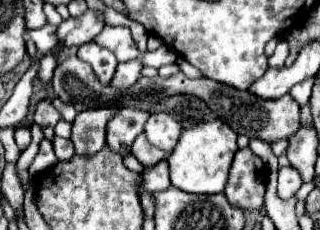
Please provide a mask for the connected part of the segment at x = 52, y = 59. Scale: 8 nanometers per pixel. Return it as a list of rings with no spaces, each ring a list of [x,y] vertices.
[[[52,51],[50,53],[46,53],[46,57],[42,57],[42,61],[40,61],[40,69],[38,69],[38,79],[40,81],[44,81],[44,83],[50,83],[52,81],[52,73],[54,73],[54,67],[58,65],[58,55],[52,55]]]

